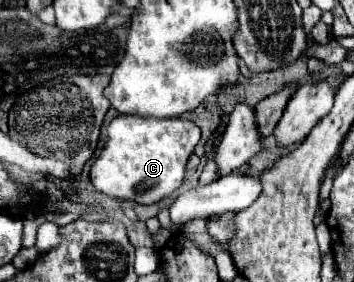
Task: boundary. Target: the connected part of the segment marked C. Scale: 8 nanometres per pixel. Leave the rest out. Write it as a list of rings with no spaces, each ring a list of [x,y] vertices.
[[[116,116],[108,126],[106,144],[90,168],[90,180],[98,192],[104,192],[112,198],[134,200],[138,204],[152,204],[170,196],[184,180],[184,168],[188,156],[194,152],[194,146],[200,140],[200,128],[184,118],[138,118],[138,116]]]

